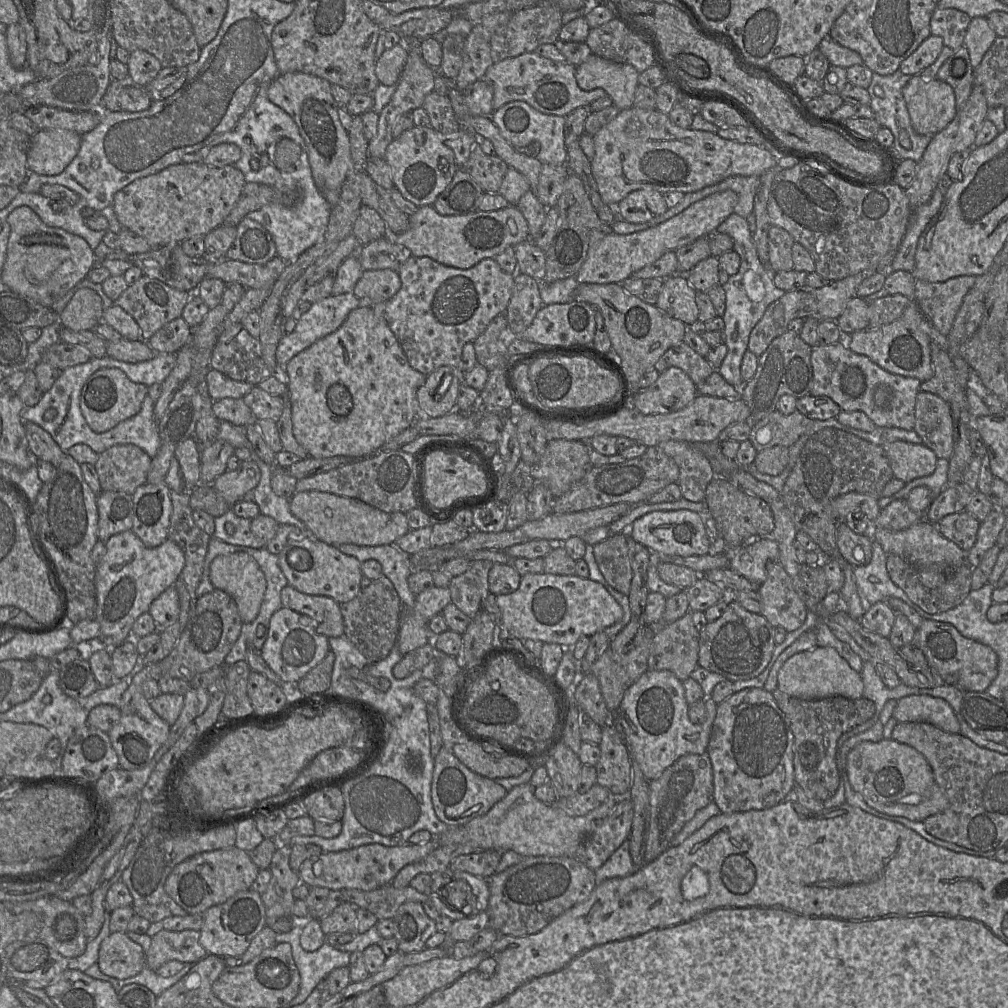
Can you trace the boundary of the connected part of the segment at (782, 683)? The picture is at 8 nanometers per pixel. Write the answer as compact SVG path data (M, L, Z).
M816 646L791 656L778 673L777 689L802 700L817 700L833 696L847 699L863 697L863 681L849 663L831 647Z

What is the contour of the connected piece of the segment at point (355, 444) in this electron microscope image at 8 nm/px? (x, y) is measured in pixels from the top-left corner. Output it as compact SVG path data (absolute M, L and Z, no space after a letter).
M363 303L352 310L336 331L295 355L285 365L284 370L293 434L309 457L373 456L386 442L412 426L420 416L417 391L424 385L427 375L410 366L387 322L375 313L369 303Z

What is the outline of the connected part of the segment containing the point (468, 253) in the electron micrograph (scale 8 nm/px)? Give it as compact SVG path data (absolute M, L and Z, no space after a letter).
M425 205L409 216L406 231L388 233L386 237L393 243L407 247L415 257L429 257L446 266L469 269L481 260L494 258L507 247L529 239L529 227L522 212L514 205L495 211L452 216L442 216L432 205Z

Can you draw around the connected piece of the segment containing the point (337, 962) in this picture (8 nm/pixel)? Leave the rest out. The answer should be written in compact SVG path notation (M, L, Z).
M302 922L297 924L287 933L276 934L276 943L288 943L292 947L295 964L301 977L298 995L287 1007L303 1003L314 988L336 968L348 967L350 954L340 951L328 943L324 943L318 950L308 952L300 943Z

